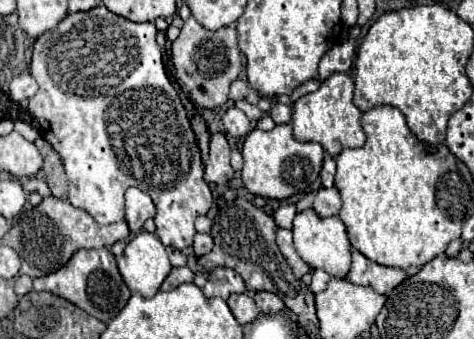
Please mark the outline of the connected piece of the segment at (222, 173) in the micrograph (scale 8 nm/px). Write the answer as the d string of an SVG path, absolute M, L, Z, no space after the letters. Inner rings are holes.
M213 134L211 136L211 154L205 164L205 182L223 186L233 180L233 168L229 164L229 144L223 134Z

